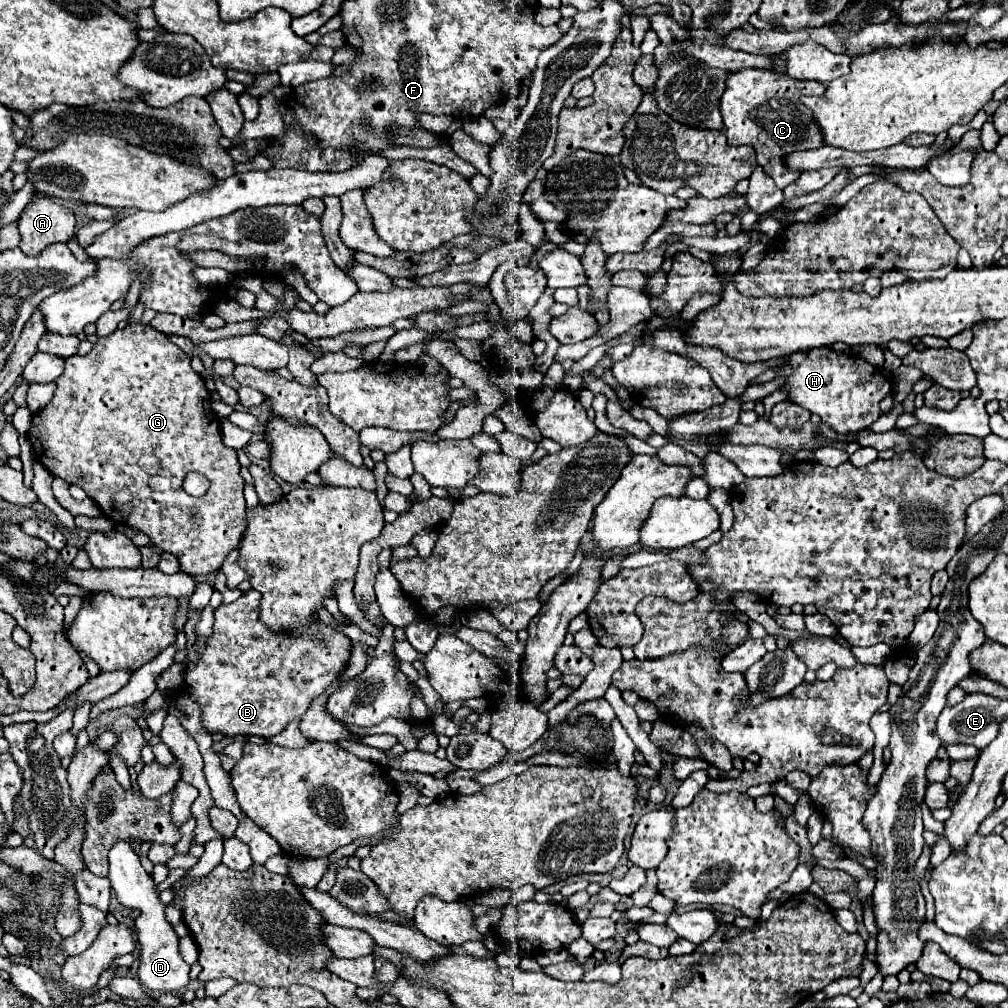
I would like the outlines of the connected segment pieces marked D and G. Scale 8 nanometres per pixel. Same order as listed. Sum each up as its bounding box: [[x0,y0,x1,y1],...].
[[109,839,189,989],[27,323,245,577]]

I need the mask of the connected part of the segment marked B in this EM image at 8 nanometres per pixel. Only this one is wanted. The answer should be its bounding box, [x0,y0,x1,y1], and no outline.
[187,589,349,737]

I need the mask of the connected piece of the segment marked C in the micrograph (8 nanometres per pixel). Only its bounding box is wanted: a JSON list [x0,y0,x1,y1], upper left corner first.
[721,69,825,189]

